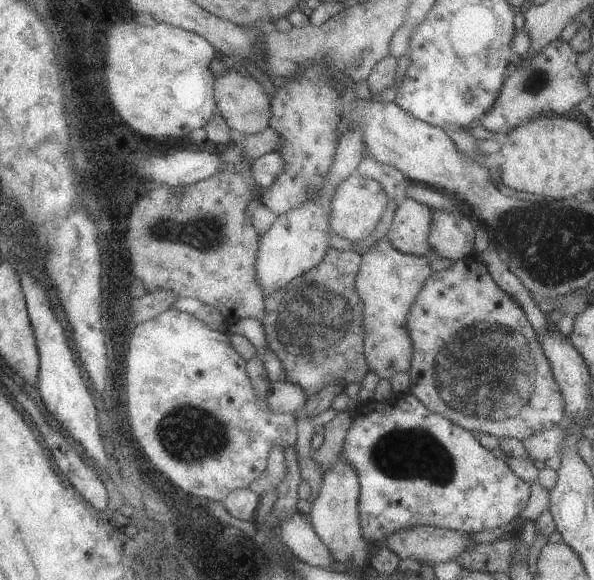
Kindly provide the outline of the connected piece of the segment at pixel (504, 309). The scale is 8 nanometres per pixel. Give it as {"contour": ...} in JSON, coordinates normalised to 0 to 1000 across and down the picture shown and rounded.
{"contour":[[[791,436],[754,464],[727,469],[717,481],[714,493],[697,516],[684,550],[684,566],[695,597],[692,629],[685,638],[690,645],[690,669],[687,678],[697,681],[724,710],[734,712],[754,722],[768,734],[795,745],[813,745],[816,750],[833,752],[838,757],[867,755],[882,762],[896,750],[914,741],[938,734],[951,717],[951,697],[941,662],[933,655],[926,626],[916,610],[906,578],[899,572],[896,560],[889,555],[882,533],[872,517],[848,503],[822,469],[820,459]]]}

